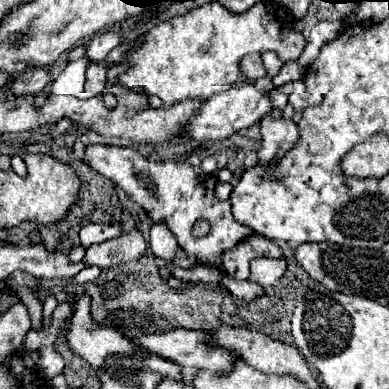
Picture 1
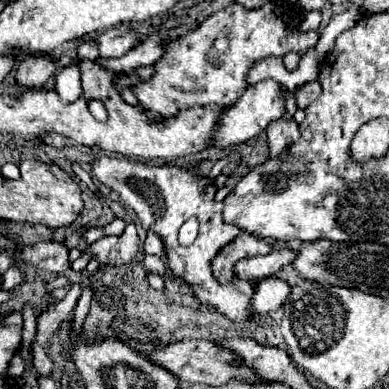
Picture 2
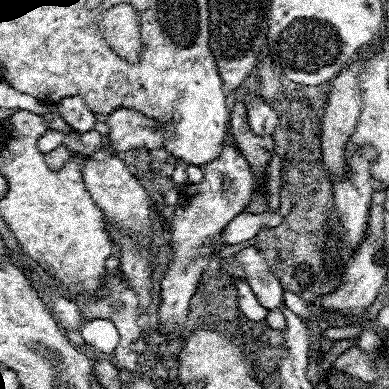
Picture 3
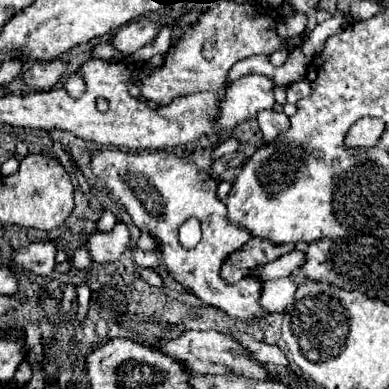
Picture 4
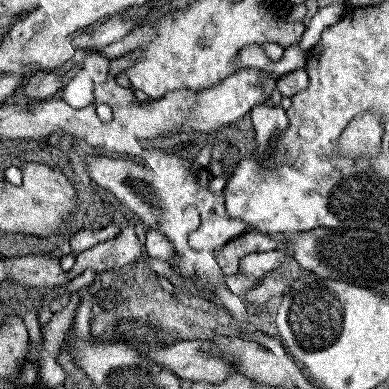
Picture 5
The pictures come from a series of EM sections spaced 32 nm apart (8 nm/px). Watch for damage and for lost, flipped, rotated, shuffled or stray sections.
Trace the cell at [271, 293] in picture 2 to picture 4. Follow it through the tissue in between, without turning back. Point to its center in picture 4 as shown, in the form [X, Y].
[277, 296]

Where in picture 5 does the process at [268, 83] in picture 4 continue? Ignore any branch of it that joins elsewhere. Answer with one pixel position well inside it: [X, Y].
[231, 101]

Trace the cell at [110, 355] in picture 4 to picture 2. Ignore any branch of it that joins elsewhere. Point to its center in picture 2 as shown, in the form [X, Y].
[123, 385]

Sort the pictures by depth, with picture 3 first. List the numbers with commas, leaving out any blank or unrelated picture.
3, 1, 5, 2, 4

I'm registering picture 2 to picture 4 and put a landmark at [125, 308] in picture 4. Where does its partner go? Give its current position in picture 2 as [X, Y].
[124, 311]

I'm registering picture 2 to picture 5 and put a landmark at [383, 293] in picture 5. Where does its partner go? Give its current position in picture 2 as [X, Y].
[387, 299]

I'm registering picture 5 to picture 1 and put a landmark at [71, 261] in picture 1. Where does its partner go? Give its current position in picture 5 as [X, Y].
[61, 270]

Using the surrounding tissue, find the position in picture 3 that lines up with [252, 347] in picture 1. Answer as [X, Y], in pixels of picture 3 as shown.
[338, 126]

